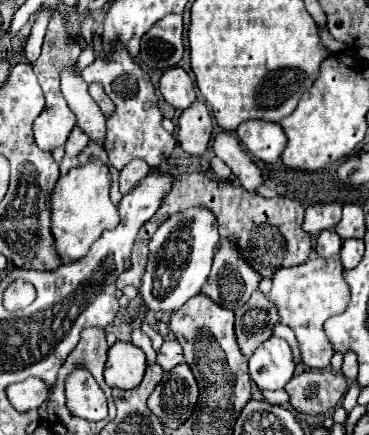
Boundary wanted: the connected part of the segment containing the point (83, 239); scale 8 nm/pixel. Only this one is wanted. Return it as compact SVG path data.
M97 160L73 168L57 180L51 192L51 234L53 246L61 258L81 260L105 230L113 230L119 224L119 212L109 198L109 184L109 170Z

